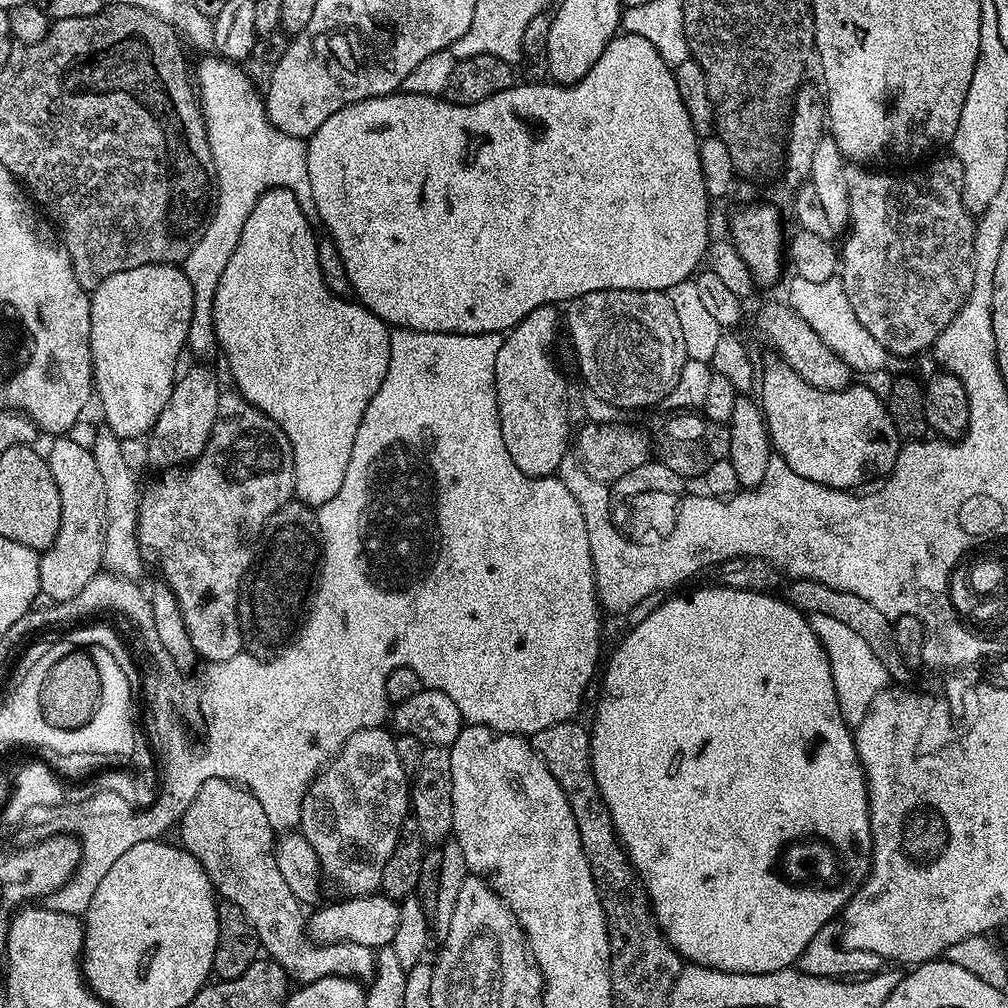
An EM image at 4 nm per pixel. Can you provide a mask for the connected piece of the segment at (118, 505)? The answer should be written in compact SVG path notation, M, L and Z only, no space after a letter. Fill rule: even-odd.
M107 426L97 427L96 441L91 448L94 463L102 474L102 487L106 489L106 522L104 523L104 545L102 546L103 567L113 576L123 576L125 580L139 581L145 565L139 548L136 547L136 506L142 491L136 485L136 472L124 453L125 441L117 438Z

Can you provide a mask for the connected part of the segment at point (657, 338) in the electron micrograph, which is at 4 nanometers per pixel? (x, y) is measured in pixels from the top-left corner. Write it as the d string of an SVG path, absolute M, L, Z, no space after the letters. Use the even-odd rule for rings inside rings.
M594 290L590 294L582 294L569 300L566 305L566 336L567 332L572 339L576 364L580 367L580 376L588 387L587 391L621 410L659 405L670 394L670 390L674 390L678 374L682 374L682 366L688 359L682 340L682 327L678 324L670 298L663 292Z

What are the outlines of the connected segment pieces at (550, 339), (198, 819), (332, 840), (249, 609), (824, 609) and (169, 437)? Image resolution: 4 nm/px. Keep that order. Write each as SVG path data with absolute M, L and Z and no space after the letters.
M547 304L538 306L538 310L530 310L522 322L518 322L513 328L509 328L498 354L494 358L494 386L496 387L496 401L498 402L498 422L502 426L502 442L506 442L506 450L510 450L510 458L514 458L514 466L522 470L522 474L527 476L550 476L559 473L562 458L570 452L570 432L568 436L568 380L560 373L560 368L556 365L556 360L552 357L552 343L556 340L556 335L562 332L562 312L559 307Z
M218 777L202 782L189 808L185 810L183 816L179 817L179 828L179 843L206 870L213 889L223 899L234 902L234 906L238 906L238 910L242 910L242 914L250 918L260 939L261 949L275 960L297 985L318 982L318 978L331 976L348 976L352 980L361 982L368 982L371 976L373 979L376 972L376 952L373 949L358 946L358 942L345 940L333 944L318 944L306 935L305 909L296 901L294 894L290 894L282 873L278 870L274 829L270 826L262 805L258 803L258 798L254 798L249 788Z
M384 726L358 730L344 743L339 754L324 765L323 770L316 775L315 780L312 781L312 785L308 787L306 794L302 798L302 814L300 815L298 831L306 838L306 842L310 842L310 846L314 846L314 854L318 854L321 873L323 873L327 879L329 876L329 878L344 891L343 895L345 897L371 896L380 888L382 872L386 867L386 862L389 861L390 854L394 853L400 832L403 830L405 821L407 821L410 816L410 776L409 773L404 770L402 762L399 761L398 753L395 750L395 740L396 736Z
M285 504L266 522L263 544L265 552L255 557L240 586L236 613L244 635L244 648L253 656L275 658L299 636L320 586L324 539L316 512L307 504Z
M796 578L791 581L792 584L786 593L786 599L789 604L793 604L799 612L808 616L814 614L826 614L829 618L835 618L838 622L843 622L849 630L854 630L854 634L859 634L861 638L874 650L878 662L886 666L889 677L896 682L904 682L908 676L908 668L904 665L904 656L900 653L900 648L896 645L896 636L892 633L893 621L878 610L878 606L870 606L866 598L858 598L858 594L850 594L846 590L834 590L822 582Z
M196 366L181 375L172 385L170 402L158 414L158 422L147 437L148 460L156 470L171 470L177 466L187 466L202 454L206 442L212 437L214 422L218 418L218 398L222 385L216 381L211 367Z

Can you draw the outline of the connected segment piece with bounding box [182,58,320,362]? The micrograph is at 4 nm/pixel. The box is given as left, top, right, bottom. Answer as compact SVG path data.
M220 58L204 60L200 69L195 69L194 80L198 85L198 107L202 113L202 124L208 138L208 155L210 168L214 173L214 207L200 233L200 240L190 250L182 265L186 278L190 282L190 290L194 294L194 310L190 318L187 351L197 356L197 361L212 362L218 356L216 327L214 326L214 294L218 294L218 282L222 282L222 270L226 270L226 262L230 262L230 254L234 254L234 246L238 246L238 238L242 238L242 226L246 226L246 218L250 218L250 210L258 202L258 198L271 188L285 188L298 198L298 206L302 206L302 214L312 225L320 224L318 206L314 206L314 194L310 190L310 174L308 173L308 146L301 137L288 136L268 121L264 109L264 97L252 85L252 80L240 66L225 62Z

